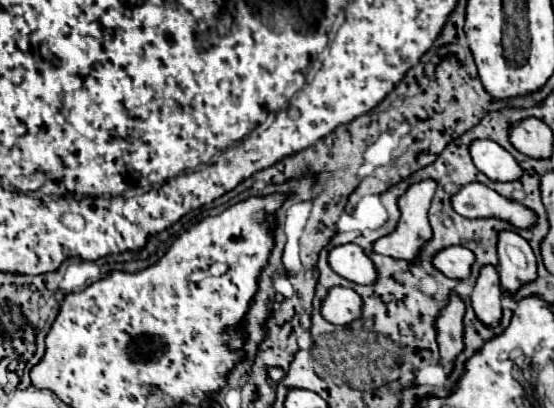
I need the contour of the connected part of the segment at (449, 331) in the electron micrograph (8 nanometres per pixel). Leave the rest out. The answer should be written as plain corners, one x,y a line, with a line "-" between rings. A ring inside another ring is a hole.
451,293
449,305
441,311
437,319
437,343
441,351
441,363
445,369
445,375
449,377
457,355
463,351
463,315
465,315
465,303
457,293

